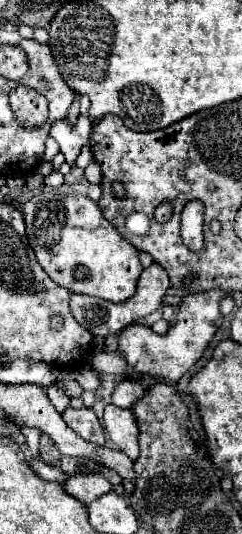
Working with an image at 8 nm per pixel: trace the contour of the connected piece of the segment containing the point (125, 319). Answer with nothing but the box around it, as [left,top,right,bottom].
[70,263,170,337]

